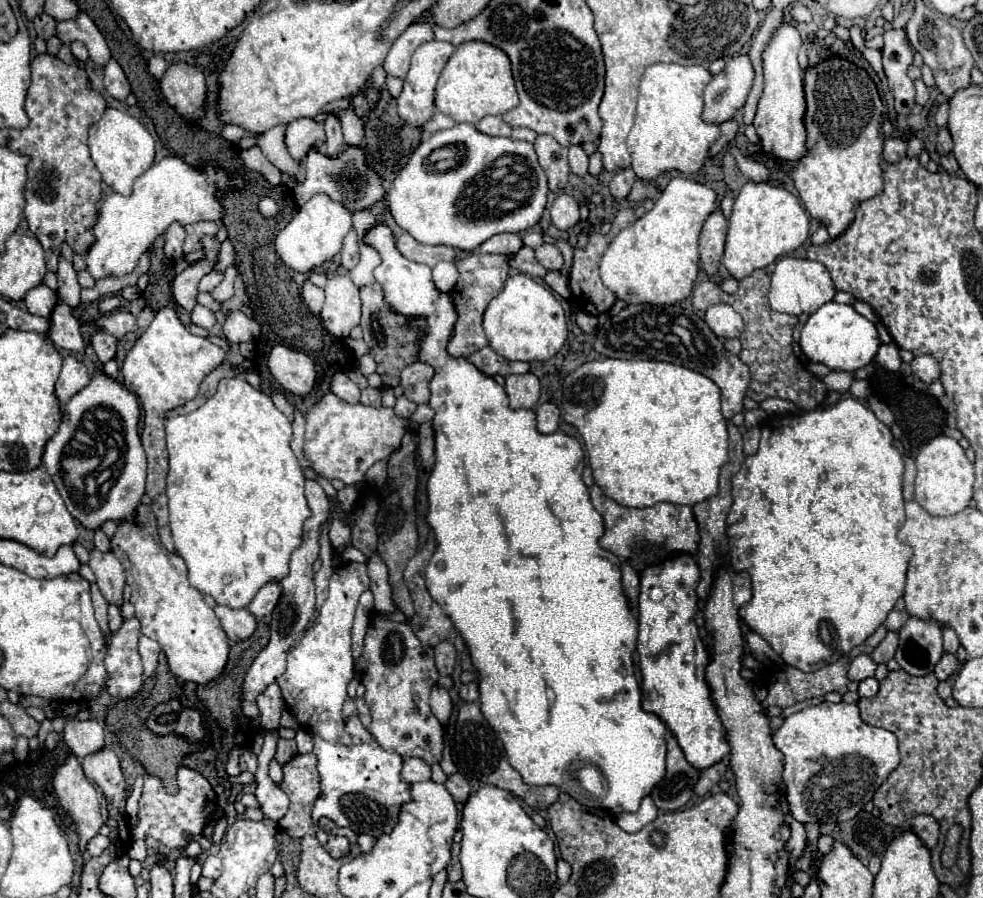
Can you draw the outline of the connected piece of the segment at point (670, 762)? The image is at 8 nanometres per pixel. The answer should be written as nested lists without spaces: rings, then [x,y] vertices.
[[[668,732],[666,738],[668,752],[666,752],[666,774],[654,786],[652,800],[660,810],[678,810],[682,808],[694,790],[694,784],[700,776],[700,770],[694,768],[686,758],[682,748],[676,742],[676,736]]]

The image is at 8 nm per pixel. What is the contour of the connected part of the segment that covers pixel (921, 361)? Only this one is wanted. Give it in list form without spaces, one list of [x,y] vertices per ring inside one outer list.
[[[916,356],[912,362],[912,372],[926,384],[932,384],[940,378],[940,364],[934,356]]]

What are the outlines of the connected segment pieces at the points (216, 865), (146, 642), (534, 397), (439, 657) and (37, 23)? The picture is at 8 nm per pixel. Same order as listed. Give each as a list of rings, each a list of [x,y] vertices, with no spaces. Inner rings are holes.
[[[206,856],[204,862],[202,862],[202,876],[208,876],[208,878],[216,880],[216,878],[220,876],[220,872],[222,872],[222,862],[220,862],[220,858],[216,858],[216,856]]]
[[[140,636],[138,642],[138,652],[142,658],[142,666],[144,666],[144,676],[152,676],[156,666],[158,666],[158,654],[160,654],[160,644],[148,636]]]
[[[530,372],[528,374],[520,374],[520,376],[506,376],[504,388],[508,392],[510,406],[532,408],[540,398],[540,382]]]
[[[444,642],[438,644],[434,648],[434,658],[436,658],[436,668],[440,676],[450,676],[454,672],[454,664],[456,664],[456,650],[452,644]]]
[[[40,14],[36,20],[34,20],[34,28],[36,28],[36,34],[44,40],[48,40],[50,36],[56,34],[56,20],[48,14]]]

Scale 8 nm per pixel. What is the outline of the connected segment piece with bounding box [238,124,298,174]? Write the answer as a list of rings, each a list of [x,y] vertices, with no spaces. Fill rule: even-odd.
[[[278,124],[274,128],[270,128],[268,132],[264,132],[260,138],[244,138],[238,142],[238,148],[248,148],[248,144],[260,144],[264,156],[282,172],[288,174],[298,174],[298,164],[296,160],[288,154],[286,150],[286,142],[284,142],[284,134],[286,134],[286,124]]]

